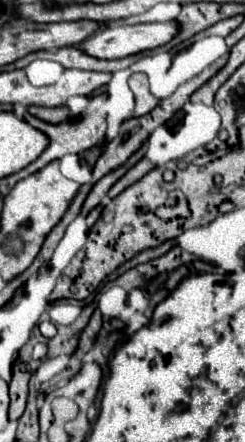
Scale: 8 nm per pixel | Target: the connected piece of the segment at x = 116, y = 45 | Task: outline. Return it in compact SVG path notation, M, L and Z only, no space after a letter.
M177 22L163 24L111 24L79 44L93 58L125 58L167 44L177 34Z

